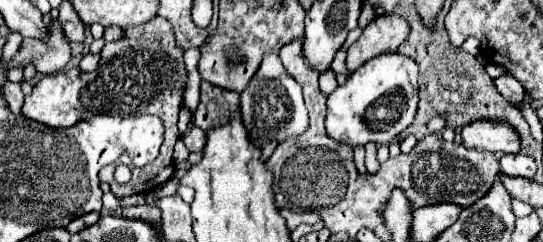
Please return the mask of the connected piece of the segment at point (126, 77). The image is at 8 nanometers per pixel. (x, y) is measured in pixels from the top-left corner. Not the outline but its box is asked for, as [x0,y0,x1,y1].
[21,17,187,197]

